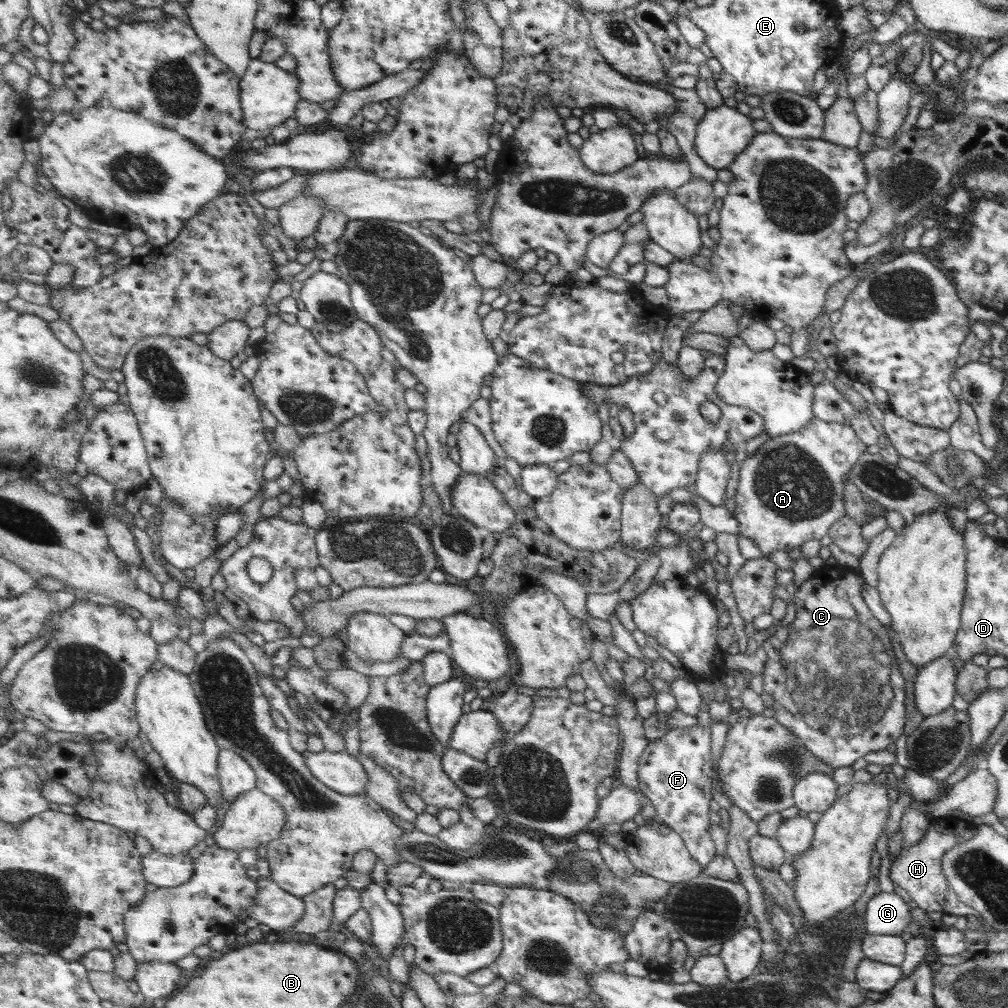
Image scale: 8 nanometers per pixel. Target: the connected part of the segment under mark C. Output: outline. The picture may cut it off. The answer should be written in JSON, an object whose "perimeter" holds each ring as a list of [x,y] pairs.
{"perimeter":[[[835,564],[814,570],[812,577],[802,583],[792,597],[796,607],[793,623],[760,643],[767,654],[763,689],[774,699],[773,717],[833,769],[851,766],[869,752],[892,748],[898,738],[904,738],[905,680],[890,650],[888,631],[862,598],[864,585],[859,569],[848,570]]]}

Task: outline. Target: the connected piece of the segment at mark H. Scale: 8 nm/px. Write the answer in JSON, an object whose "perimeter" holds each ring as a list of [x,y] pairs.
{"perimeter":[[[961,816],[957,817],[954,824],[948,818],[948,832],[942,832],[942,830],[933,828],[931,824],[928,825],[926,834],[917,843],[909,847],[902,847],[900,853],[893,860],[889,877],[896,889],[902,892],[914,906],[926,910],[927,913],[939,912],[965,917],[970,914],[978,916],[971,906],[968,906],[956,896],[941,867],[942,855],[946,851],[960,843],[969,841],[974,835],[974,825]]]}

